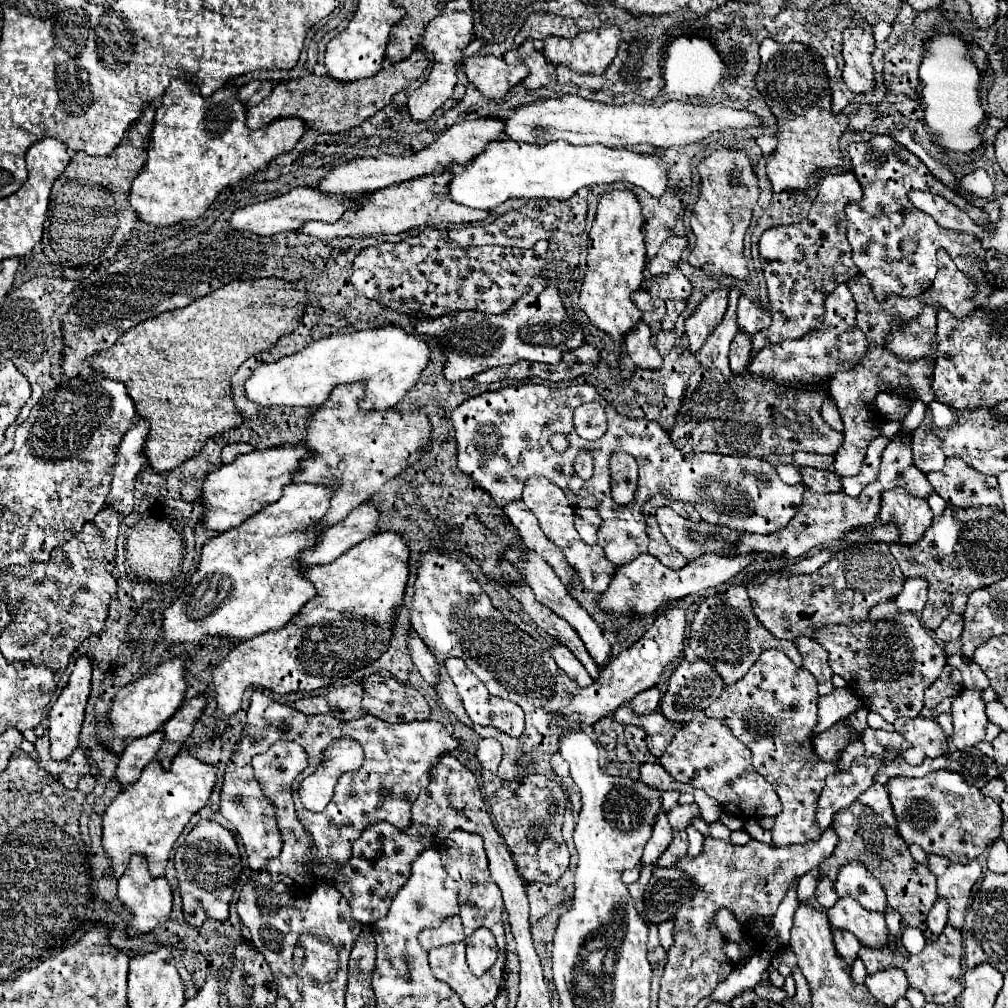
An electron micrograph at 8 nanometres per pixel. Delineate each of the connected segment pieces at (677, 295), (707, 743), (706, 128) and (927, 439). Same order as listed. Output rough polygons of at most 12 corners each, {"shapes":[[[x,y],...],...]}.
{"shapes":[[[678,268],[650,280],[650,296],[688,300],[692,284]],[[704,712],[660,764],[742,820],[782,810],[752,752]],[[566,94],[518,106],[506,136],[670,148],[762,126],[672,100],[608,106]],[[930,420],[914,430],[914,464],[924,474],[942,470],[944,452],[930,436]]]}

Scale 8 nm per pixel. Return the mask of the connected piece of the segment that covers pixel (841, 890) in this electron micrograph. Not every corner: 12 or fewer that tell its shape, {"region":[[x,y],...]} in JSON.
{"region":[[858,862],[842,866],[836,894],[884,912],[882,886]]}

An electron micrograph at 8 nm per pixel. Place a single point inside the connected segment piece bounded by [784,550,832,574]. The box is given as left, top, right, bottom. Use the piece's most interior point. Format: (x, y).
(808, 565)

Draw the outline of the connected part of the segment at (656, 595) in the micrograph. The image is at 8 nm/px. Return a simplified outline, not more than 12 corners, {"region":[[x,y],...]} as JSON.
{"region":[[642,554],[618,566],[600,608],[652,614],[716,588],[746,558],[702,554],[682,570]]}

